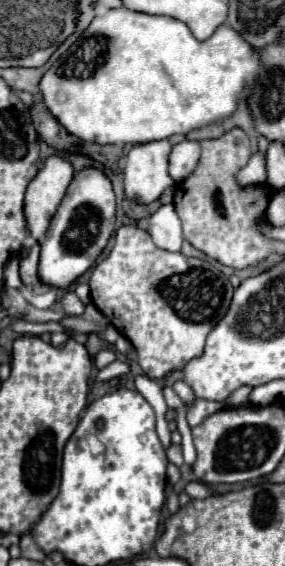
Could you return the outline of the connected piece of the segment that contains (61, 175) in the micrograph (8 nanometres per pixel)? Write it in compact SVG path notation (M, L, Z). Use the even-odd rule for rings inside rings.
M54 154L48 156L44 164L40 164L38 174L28 184L24 198L24 216L28 230L36 240L42 240L42 236L46 234L66 188L72 182L72 176L72 164L60 154Z

